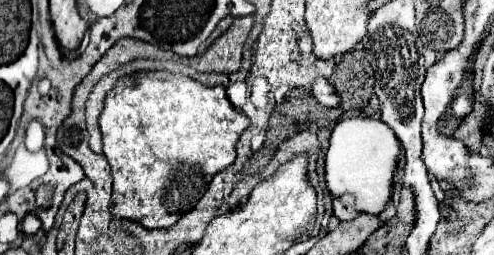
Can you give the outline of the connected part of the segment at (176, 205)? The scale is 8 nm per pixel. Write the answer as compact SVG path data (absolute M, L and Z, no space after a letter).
M161 70L121 78L105 96L99 126L103 134L103 154L113 170L111 214L135 220L145 228L169 228L195 208L211 178L233 164L235 142L249 126L249 118L229 102L225 86L205 86L189 76Z

